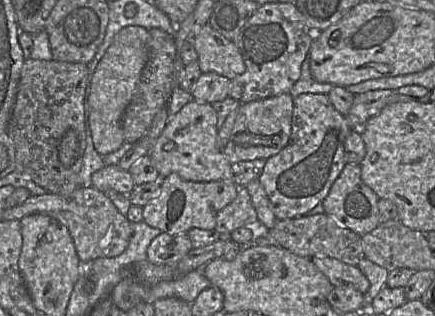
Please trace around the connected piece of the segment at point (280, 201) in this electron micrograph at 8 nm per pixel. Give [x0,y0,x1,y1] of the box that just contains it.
[258,93,352,220]

